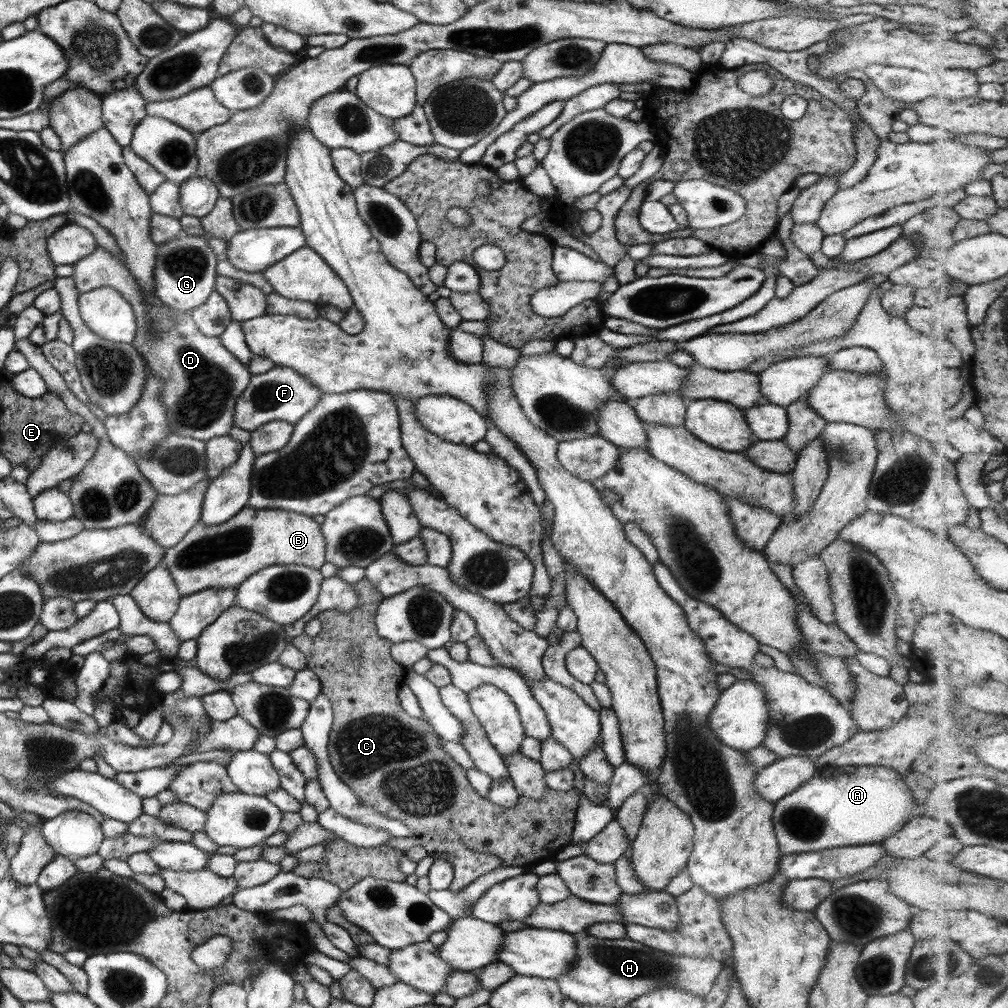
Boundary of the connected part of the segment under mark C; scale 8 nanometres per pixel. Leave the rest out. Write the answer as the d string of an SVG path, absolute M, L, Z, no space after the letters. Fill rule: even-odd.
M364 576L359 579L359 581L353 583L352 586L353 592L357 594L357 603L355 603L355 607L353 607L351 611L337 611L337 609L331 609L319 612L316 617L320 622L320 631L317 635L315 635L315 637L309 637L305 635L305 633L301 633L299 636L295 636L294 639L291 639L291 644L293 644L293 646L297 648L301 654L303 654L306 661L306 668L317 675L320 682L320 692L323 692L323 694L327 696L327 700L331 702L332 723L327 740L327 758L329 759L329 764L333 767L333 771L335 771L335 774L339 777L339 780L343 782L345 786L348 786L351 789L351 792L354 792L355 796L357 796L357 798L359 798L365 806L375 808L375 812L379 812L381 816L387 816L387 818L393 818L401 821L405 826L409 827L411 831L413 831L414 836L419 836L423 833L433 831L439 832L451 829L459 835L459 841L465 845L465 848L478 853L493 854L493 856L497 856L497 859L503 864L503 866L529 867L539 861L553 860L557 851L571 840L571 834L574 828L575 812L577 810L577 802L579 802L579 793L575 791L575 787L565 792L545 789L545 793L543 793L539 799L519 797L519 803L508 809L491 804L491 802L487 799L483 799L483 797L477 795L477 792L475 792L475 789L471 787L470 782L465 776L466 770L459 766L456 762L453 762L451 756L447 756L447 754L445 754L445 750L443 750L443 740L435 734L431 725L423 718L411 718L411 716L409 716L399 704L397 691L399 691L399 687L404 682L406 669L401 667L399 664L396 664L391 659L391 641L379 638L373 622L373 619L375 619L375 611L377 611L377 605L379 605L379 601L383 600L384 597L377 592L375 586L373 586L373 584L371 584L371 582L369 582L369 580L367 580ZM353 645L359 645L359 649L361 649L362 656L357 659L353 659L348 656L349 647L353 647Z

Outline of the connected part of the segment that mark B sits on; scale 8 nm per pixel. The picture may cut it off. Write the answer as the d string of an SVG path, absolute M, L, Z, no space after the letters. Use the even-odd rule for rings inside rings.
M245 506L230 520L218 526L206 526L201 521L197 522L175 546L165 550L160 562L173 578L179 596L183 597L207 588L239 586L251 573L273 564L300 564L320 569L325 563L324 546L325 541L323 541L318 518L278 509L256 510Z

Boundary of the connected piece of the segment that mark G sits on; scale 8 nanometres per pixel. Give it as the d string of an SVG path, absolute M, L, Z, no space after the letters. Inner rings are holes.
M182 232L173 239L163 241L157 246L153 265L155 296L170 309L190 311L197 308L214 290L217 261L213 249L207 245L203 236L197 237Z

